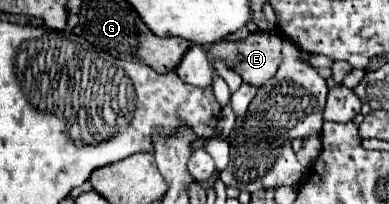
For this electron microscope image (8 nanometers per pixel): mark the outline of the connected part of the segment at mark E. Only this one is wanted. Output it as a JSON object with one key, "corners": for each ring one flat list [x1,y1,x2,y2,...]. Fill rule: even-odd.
{"corners":[[259,30,241,42,221,40,211,44,207,54,213,60,223,60,245,84,259,88,273,78,281,60,281,38,275,36,277,34,265,34]]}

